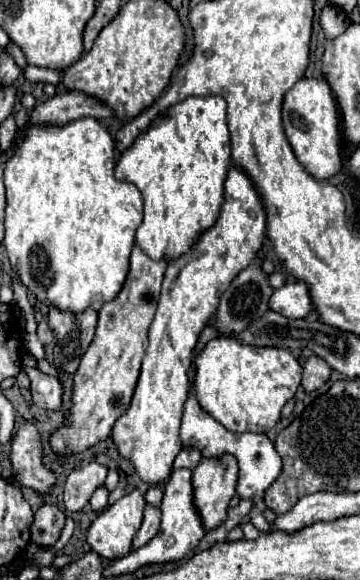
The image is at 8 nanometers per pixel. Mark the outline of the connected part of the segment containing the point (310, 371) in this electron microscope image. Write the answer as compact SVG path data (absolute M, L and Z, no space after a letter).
M310 357L304 363L304 373L302 373L302 387L306 393L312 393L316 389L320 389L328 379L330 379L330 367L328 363L324 363L324 359L320 357Z

